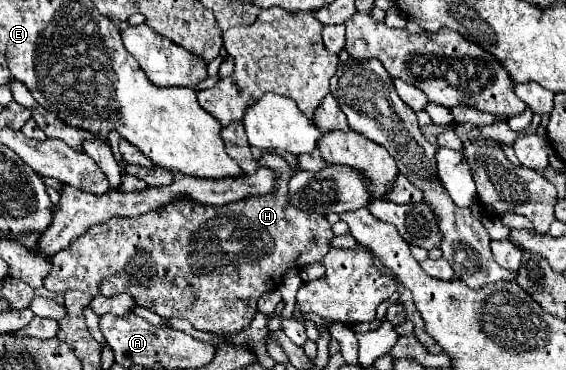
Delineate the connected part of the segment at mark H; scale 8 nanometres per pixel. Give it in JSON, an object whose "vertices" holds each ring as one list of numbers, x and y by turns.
{"vertices":[[262,154,258,158,258,166,278,172,278,188,270,196,250,196,222,208,176,200,166,208,156,208,154,212,146,212,136,218,110,218,100,226,92,226,80,238,80,244,72,242,70,248,52,258,52,272,44,280,44,288,56,294,78,290,88,296,116,296,126,292,134,296,138,306,144,306,164,318,188,320,196,330,214,334,242,332,256,314,258,298,264,292,278,288,286,270,320,262,330,250,330,238,334,236,322,214,304,212,288,202,288,182,294,170,280,154]]}

